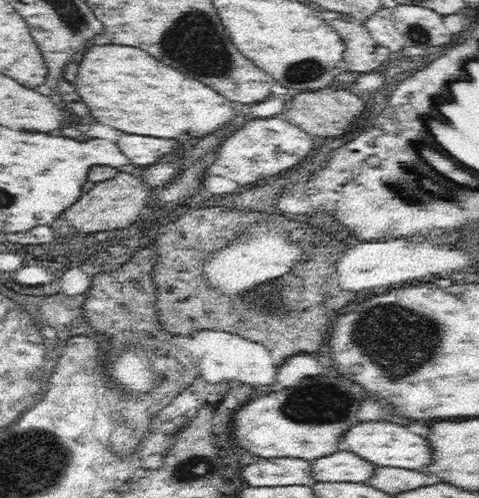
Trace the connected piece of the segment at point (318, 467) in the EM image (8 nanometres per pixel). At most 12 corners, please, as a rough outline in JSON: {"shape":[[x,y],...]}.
{"shape":[[352,452],[314,459],[316,482],[362,482],[374,468]]}

